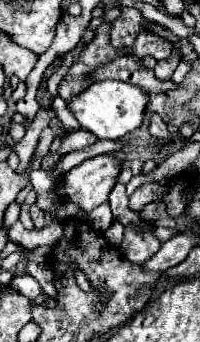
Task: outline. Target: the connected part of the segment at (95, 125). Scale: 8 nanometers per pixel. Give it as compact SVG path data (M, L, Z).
M100 81L86 87L80 95L74 95L66 107L72 111L82 129L90 131L98 139L120 139L134 131L142 123L142 113L146 107L146 93L124 81Z

